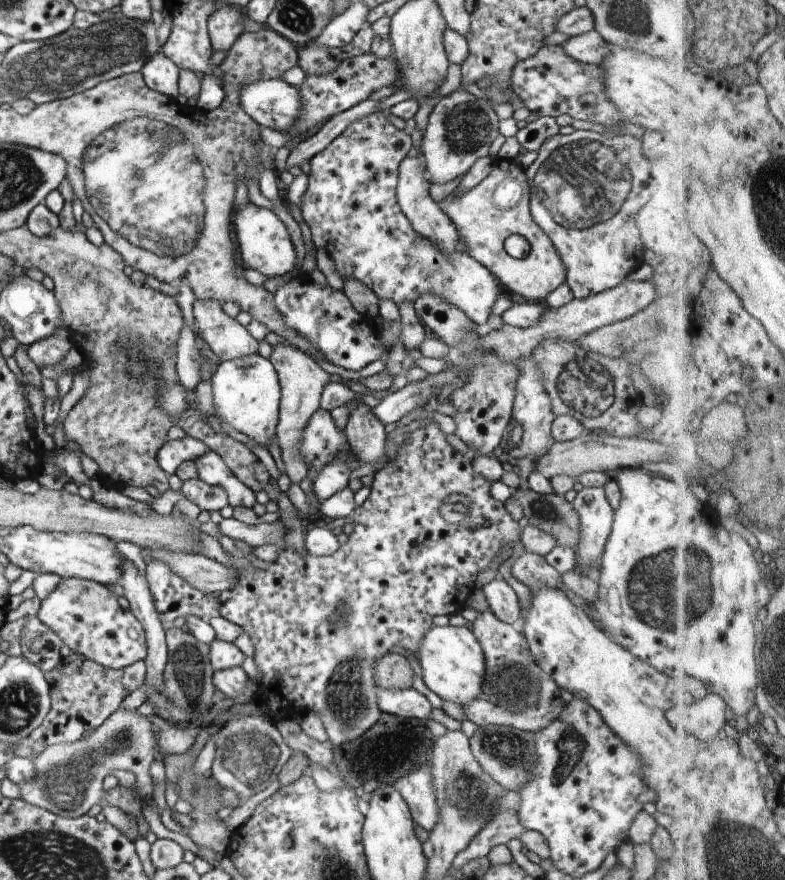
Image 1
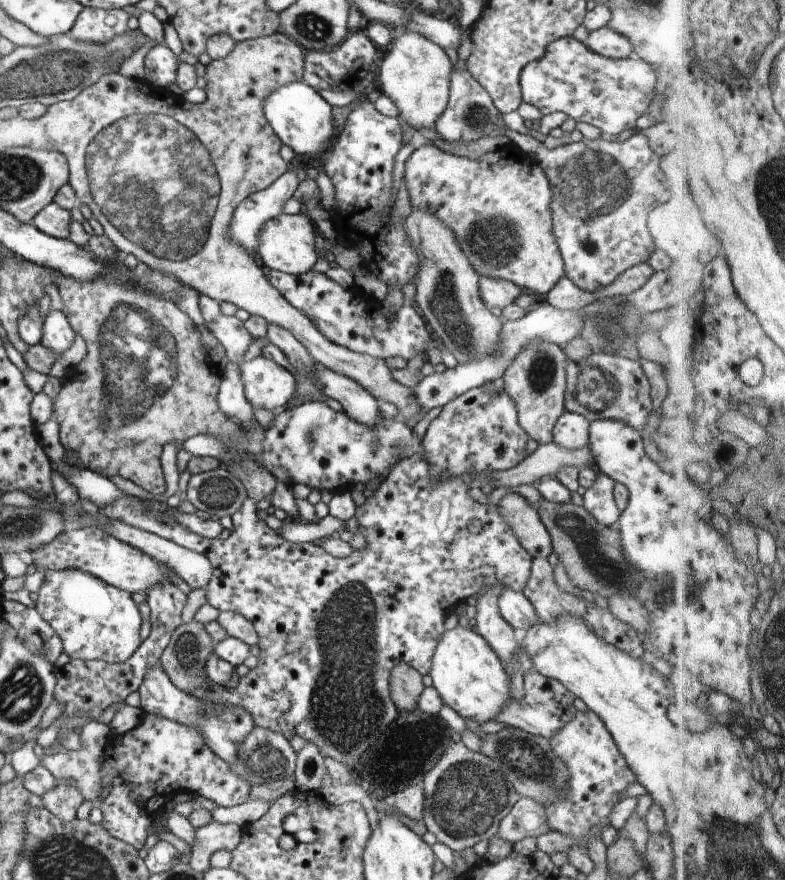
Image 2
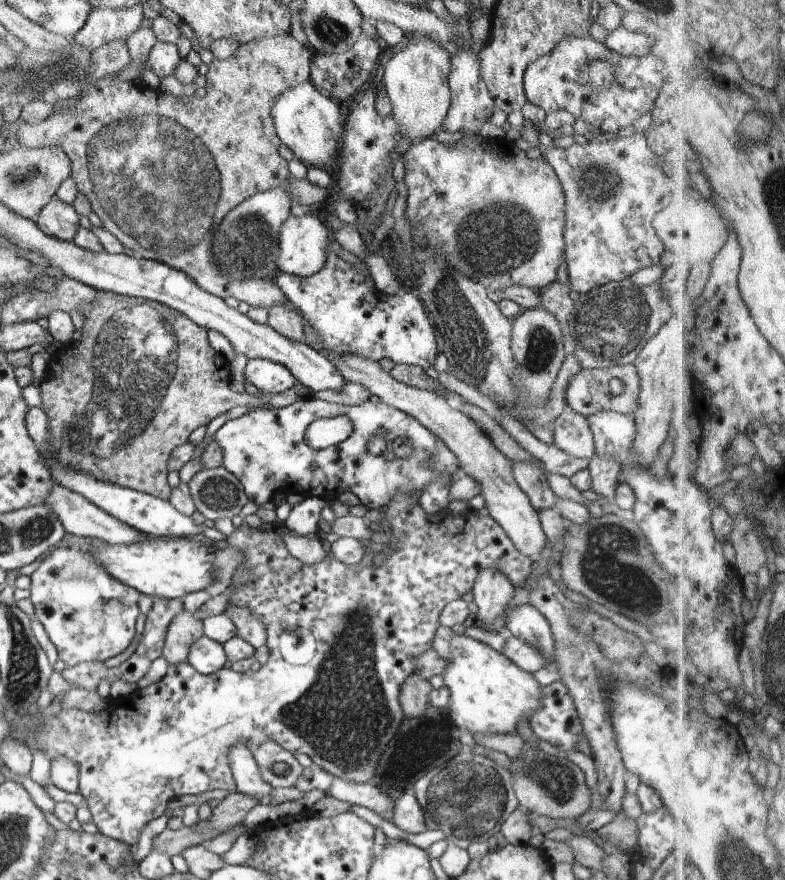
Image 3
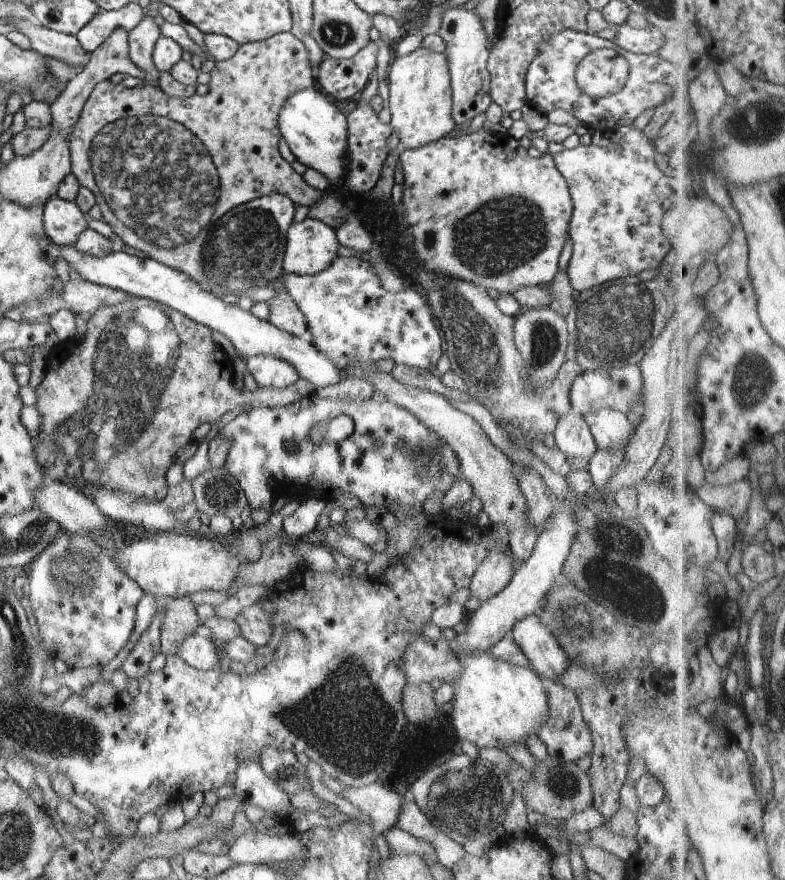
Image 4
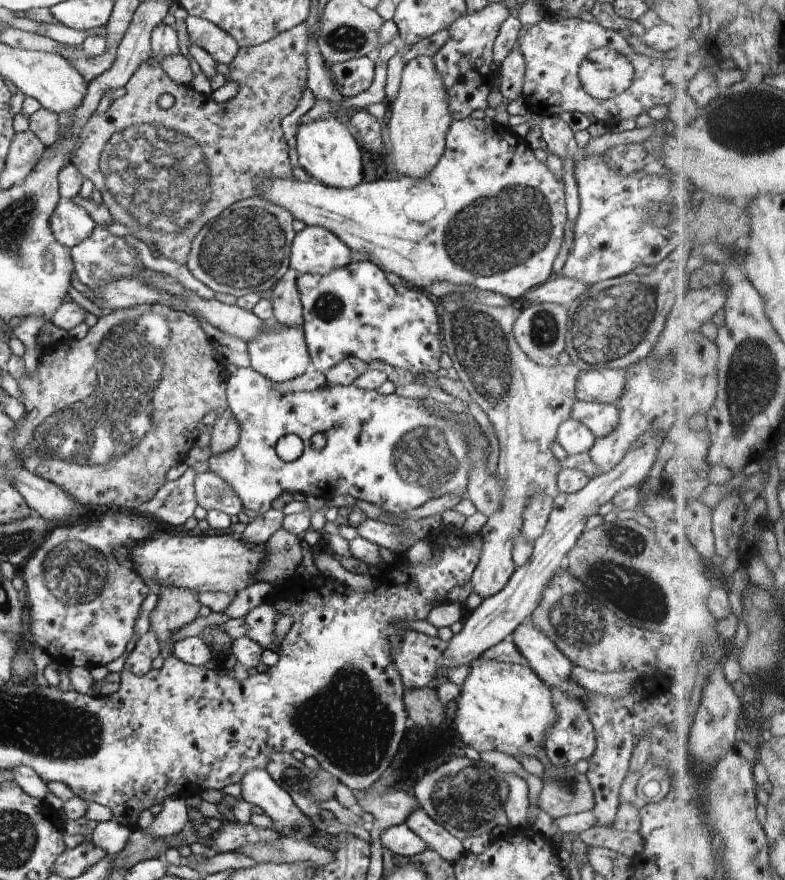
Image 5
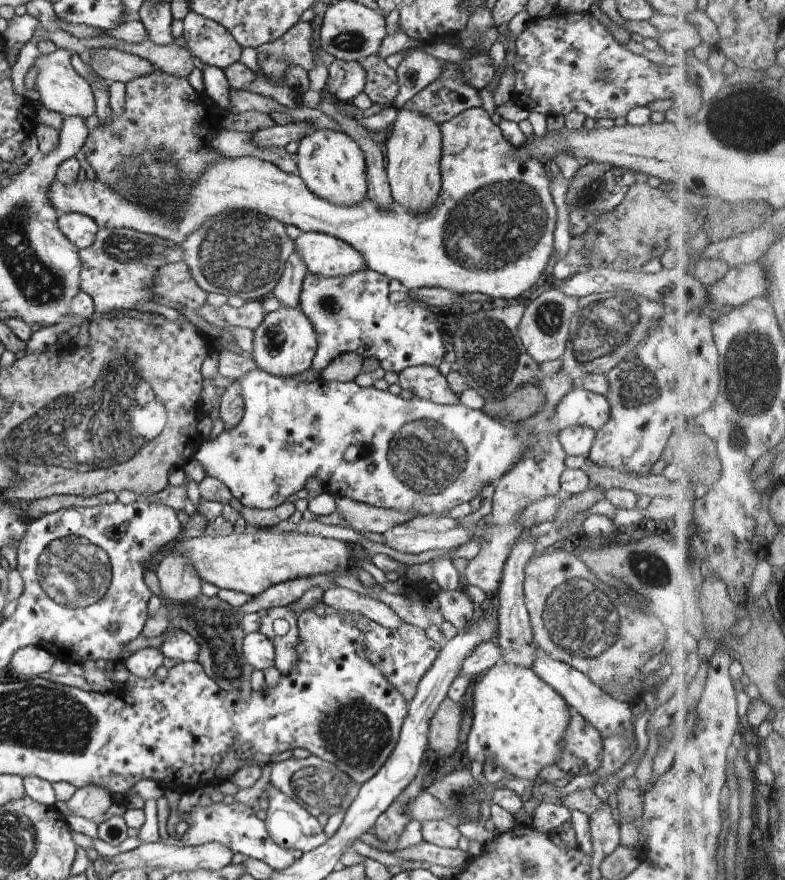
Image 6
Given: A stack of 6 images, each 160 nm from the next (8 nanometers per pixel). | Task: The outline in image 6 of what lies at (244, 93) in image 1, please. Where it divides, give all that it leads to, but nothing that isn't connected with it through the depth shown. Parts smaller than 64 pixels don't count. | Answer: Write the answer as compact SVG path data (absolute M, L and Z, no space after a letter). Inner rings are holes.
M312 130L298 142L297 166L306 186L320 198L335 205L352 206L367 198L364 152L360 145L342 131Z

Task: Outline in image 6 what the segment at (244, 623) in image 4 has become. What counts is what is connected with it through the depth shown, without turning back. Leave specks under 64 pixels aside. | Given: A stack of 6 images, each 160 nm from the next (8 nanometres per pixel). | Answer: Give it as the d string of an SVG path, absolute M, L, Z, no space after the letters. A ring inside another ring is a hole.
M295 603L285 607L274 607L258 613L261 618L258 631L272 639L275 646L275 667L282 675L287 675L298 660L296 645L299 639L296 612L292 609L294 605Z

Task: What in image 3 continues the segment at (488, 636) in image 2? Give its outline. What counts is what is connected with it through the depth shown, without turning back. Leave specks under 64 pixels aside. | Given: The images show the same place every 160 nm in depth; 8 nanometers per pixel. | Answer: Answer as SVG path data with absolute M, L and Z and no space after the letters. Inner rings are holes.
M486 567L475 578L471 592L478 606L477 622L491 625L503 611L513 591L512 581L500 569Z

